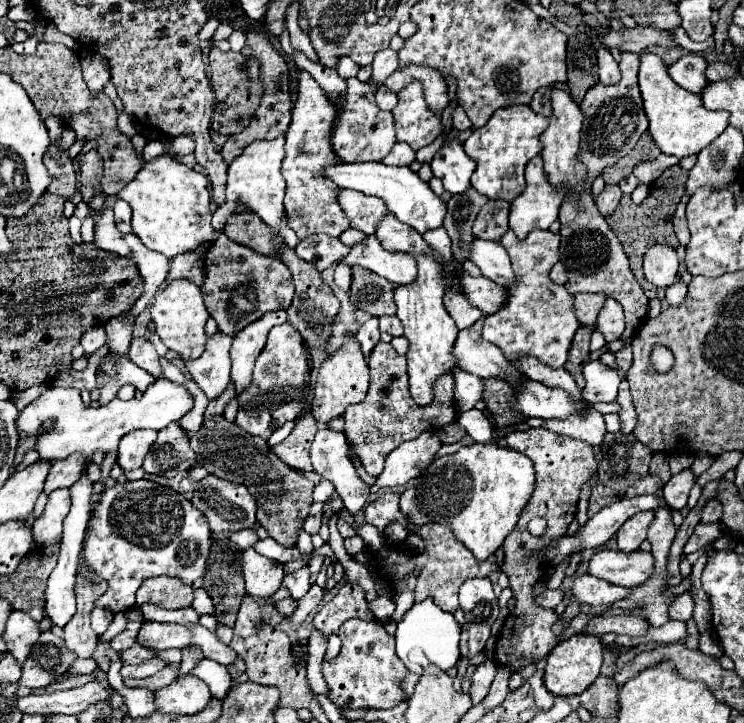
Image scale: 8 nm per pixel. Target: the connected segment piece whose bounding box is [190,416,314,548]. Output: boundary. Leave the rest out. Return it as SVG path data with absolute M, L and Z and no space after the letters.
M224 416L204 420L202 428L196 434L190 434L190 446L196 452L198 464L204 466L210 474L236 484L244 484L248 488L256 488L252 490L252 496L256 496L258 504L258 524L264 526L268 530L268 536L278 544L286 548L296 546L298 532L302 530L304 520L310 516L310 506L314 502L314 484L302 472L288 468L288 464L284 464L262 438L244 432Z

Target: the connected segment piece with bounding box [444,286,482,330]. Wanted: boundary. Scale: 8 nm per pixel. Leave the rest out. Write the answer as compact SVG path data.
M454 286L448 288L446 294L444 294L444 308L446 308L448 314L454 318L456 326L458 326L460 330L470 328L470 326L482 316L482 312L480 312L478 308L470 306L470 302L464 298L464 294L462 294L460 290L456 290Z

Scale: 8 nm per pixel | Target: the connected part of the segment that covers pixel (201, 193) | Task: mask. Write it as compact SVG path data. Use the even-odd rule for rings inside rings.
M168 154L144 164L136 180L118 192L118 198L132 206L132 230L140 242L146 248L164 254L166 258L194 252L200 244L214 244L214 240L220 236L220 232L210 224L212 212L208 178L176 162Z

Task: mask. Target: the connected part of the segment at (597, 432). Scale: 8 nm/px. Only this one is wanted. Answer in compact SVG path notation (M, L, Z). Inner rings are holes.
M588 408L584 418L578 416L570 416L566 420L546 420L544 424L548 430L556 432L556 434L564 434L576 440L582 440L590 446L602 444L604 434L606 434L606 424L600 412L596 412L594 408Z

